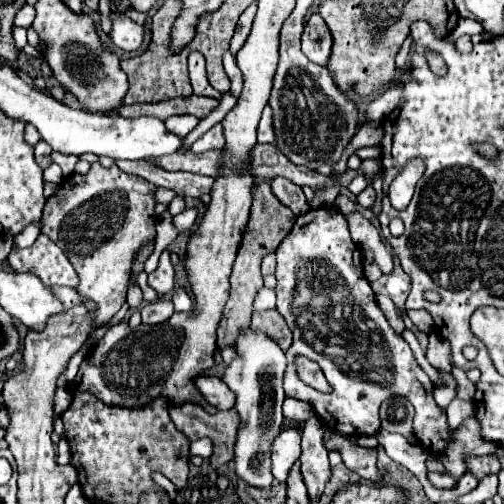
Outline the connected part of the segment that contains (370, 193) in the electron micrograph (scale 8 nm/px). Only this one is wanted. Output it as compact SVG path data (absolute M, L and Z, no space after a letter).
M367 186L367 188L357 196L357 204L367 206L367 208L371 208L371 206L375 204L375 200L377 200L377 192L375 192L373 186Z

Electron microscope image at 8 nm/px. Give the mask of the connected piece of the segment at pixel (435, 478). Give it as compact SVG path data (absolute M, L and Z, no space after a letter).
M429 472L427 480L435 486L435 488L449 488L455 486L455 480L451 480L451 476L447 476L447 472Z

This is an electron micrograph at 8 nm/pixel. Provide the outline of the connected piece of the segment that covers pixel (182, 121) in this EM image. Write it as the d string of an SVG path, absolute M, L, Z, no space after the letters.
M171 116L167 122L165 122L165 126L167 126L167 130L169 132L173 132L173 134L177 134L177 136L187 136L195 126L197 126L197 118L195 116Z

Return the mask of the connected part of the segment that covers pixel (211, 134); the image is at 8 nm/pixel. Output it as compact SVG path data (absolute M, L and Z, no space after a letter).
M219 122L219 124L215 124L211 130L207 130L199 140L193 142L191 152L203 154L203 152L207 152L207 150L211 150L211 148L223 148L223 146L225 146L225 134L223 134L223 126L221 126L221 122Z

